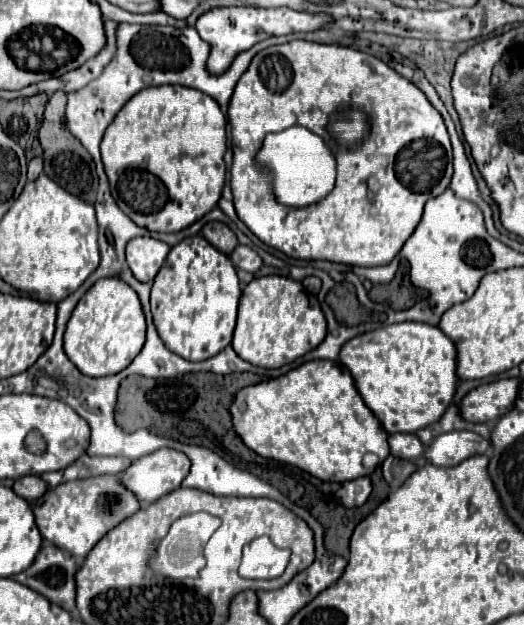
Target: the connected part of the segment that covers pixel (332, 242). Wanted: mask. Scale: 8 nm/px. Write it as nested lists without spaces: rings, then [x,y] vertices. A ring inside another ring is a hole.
[[[292,40],[258,52],[234,88],[228,106],[228,122],[234,152],[230,184],[236,214],[264,244],[292,258],[330,260],[358,266],[388,264],[418,226],[426,200],[442,194],[452,178],[452,146],[438,110],[410,80],[394,72],[382,60],[354,48]],[[344,110],[360,110],[368,116],[370,130],[354,148],[338,146],[328,132],[330,116]],[[294,124],[318,134],[337,153],[336,188],[318,204],[304,208],[292,208],[276,202],[270,194],[270,174],[258,170],[254,160],[254,154],[268,132],[280,132]]]

